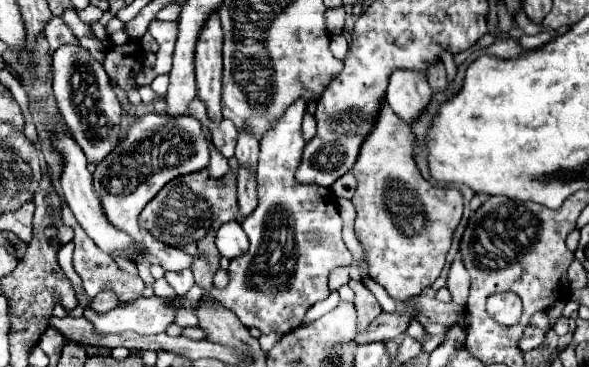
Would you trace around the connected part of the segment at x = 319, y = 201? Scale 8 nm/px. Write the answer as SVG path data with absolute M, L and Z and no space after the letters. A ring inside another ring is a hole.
M295 101L291 103L283 117L279 117L279 121L275 121L275 125L263 135L261 139L261 153L259 153L259 163L257 163L257 191L259 191L259 205L255 207L255 213L251 213L251 217L245 217L243 219L243 231L247 233L249 237L249 253L241 255L241 257L235 257L231 259L231 265L227 269L229 273L229 285L225 289L213 289L211 291L211 297L215 301L221 301L227 309L231 309L239 321L245 325L245 327L257 327L261 333L271 333L271 331L281 331L281 333L289 333L291 329L297 329L305 317L305 311L317 303L317 301L323 301L327 295L329 295L329 289L327 289L327 277L333 269L337 267L345 267L345 265L353 265L353 257L351 257L351 251L347 249L347 245L343 243L341 239L341 217L339 217L339 211L337 211L337 205L335 205L335 197L331 195L331 191L327 187L319 187L319 185L301 185L295 181L295 169L299 167L299 159L301 159L301 153L303 153L303 147L305 147L305 141L303 141L303 131L301 131L301 119L303 119L303 113L305 113L305 101Z

